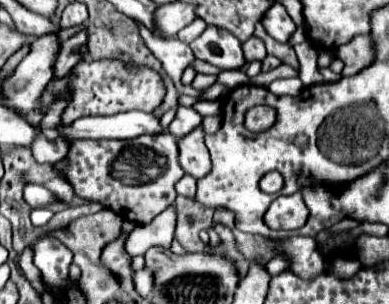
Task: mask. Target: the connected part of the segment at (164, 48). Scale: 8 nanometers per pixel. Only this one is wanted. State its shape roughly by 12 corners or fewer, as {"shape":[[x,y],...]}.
{"shape":[[138,24],[152,54],[172,76],[179,94],[198,96],[183,86],[182,72],[192,64],[188,44],[162,40]]}

